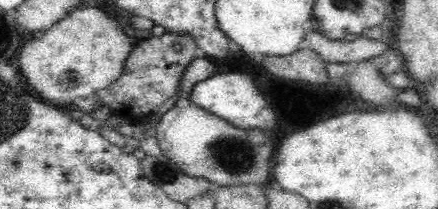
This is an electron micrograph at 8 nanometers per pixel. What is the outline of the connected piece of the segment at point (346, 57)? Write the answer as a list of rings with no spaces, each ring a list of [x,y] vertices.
[[[308,27],[304,37],[305,46],[318,53],[328,64],[346,64],[352,66],[356,62],[369,61],[371,58],[388,51],[383,40],[370,40],[366,37],[336,41],[326,39],[320,33]]]

